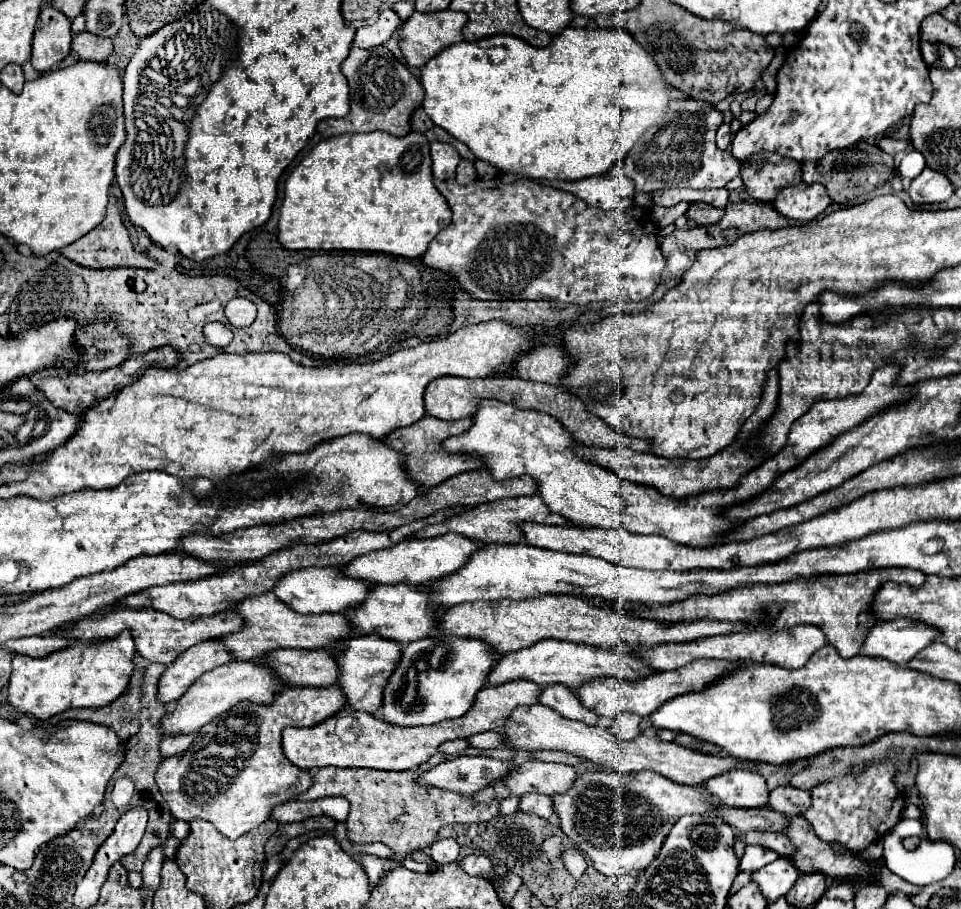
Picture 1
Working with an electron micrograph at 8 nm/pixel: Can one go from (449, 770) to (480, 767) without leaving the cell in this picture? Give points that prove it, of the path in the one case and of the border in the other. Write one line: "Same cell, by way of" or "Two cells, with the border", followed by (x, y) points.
Same cell, by way of (462, 762)

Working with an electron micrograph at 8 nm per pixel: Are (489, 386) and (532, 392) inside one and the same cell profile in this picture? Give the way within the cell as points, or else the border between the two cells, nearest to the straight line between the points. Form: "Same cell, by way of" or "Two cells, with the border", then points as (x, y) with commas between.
Same cell, by way of (511, 386)

